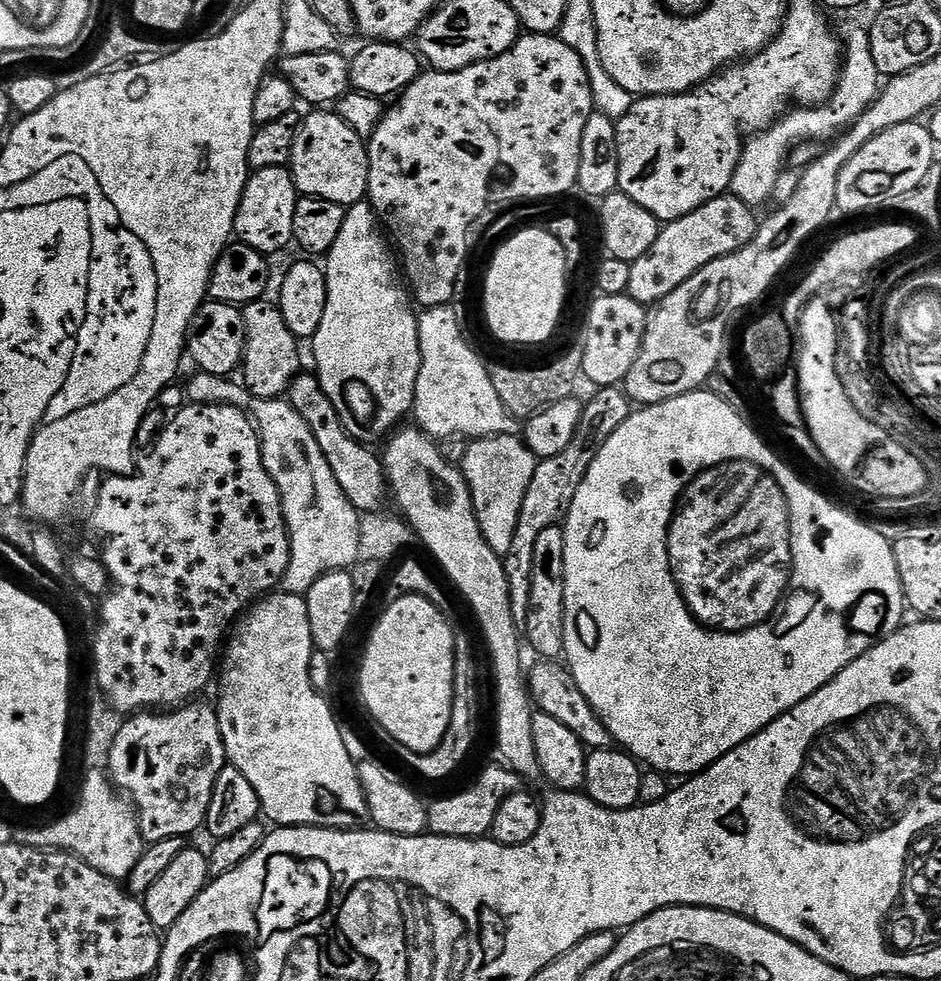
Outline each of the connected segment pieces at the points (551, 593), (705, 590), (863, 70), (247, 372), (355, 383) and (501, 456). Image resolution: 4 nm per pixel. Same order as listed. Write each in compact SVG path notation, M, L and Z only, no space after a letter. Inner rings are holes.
M563 527L547 528L534 542L534 574L530 574L530 600L526 640L532 643L537 657L552 662L564 650L564 611L566 610L566 542Z
M727 456L722 473L728 480L744 480L747 476L758 481L751 488L748 484L731 484L724 480L720 488L728 497L724 504L715 504L708 500L705 504L676 503L673 508L668 508L668 520L664 520L664 572L668 572L668 580L672 580L672 592L676 592L676 600L680 600L680 608L684 608L684 616L704 632L704 636L748 636L748 632L756 632L756 628L768 628L768 624L780 624L784 616L788 616L788 604L792 604L792 576L796 576L796 552L792 552L792 527L795 526L791 501L786 499L788 493L778 490L778 486L772 482L768 488L764 482L772 480L772 470L765 470L761 474L756 460L752 456ZM752 496L760 496L760 500L748 500ZM760 546L770 546L772 554L776 554L778 560L772 560L776 564L770 564L772 568L782 572L782 590L778 596L768 596L766 590L744 590L744 570L748 568L748 560L758 556L756 552Z
M862 26L843 33L840 81L832 91L832 97L825 104L793 107L763 132L749 135L745 139L740 161L732 175L731 195L753 206L766 203L780 180L780 171L786 168L788 156L797 143L824 142L835 137L875 102L881 87L882 77L878 66L874 66L874 54L870 54L868 28Z
M261 298L253 304L243 305L242 308L248 335L244 343L242 383L253 396L257 396L260 400L275 400L283 397L293 380L301 375L301 341L286 326L279 307L275 303L267 304L266 301L267 299Z
M367 202L353 204L345 211L342 231L338 234L338 239L334 242L334 246L331 250L328 251L326 257L326 275L328 278L326 314L322 314L322 326L318 326L318 330L310 337L312 356L316 359L314 375L316 379L320 381L326 398L330 398L330 402L334 406L334 410L338 414L338 418L342 422L344 429L352 435L353 440L358 440L362 444L372 446L375 445L375 440L380 440L387 432L394 431L395 428L399 426L400 419L402 419L407 412L409 415L409 413L413 411L416 403L416 383L418 382L418 374L422 366L422 350L420 349L420 335L418 334L420 321L417 313L415 311L412 313L413 305L410 303L409 289L402 283L402 272L398 267L397 257L390 247L389 237L386 235L380 220L376 217L376 213L373 212L371 204Z
M508 435L473 439L462 452L464 480L472 495L472 506L482 538L486 540L490 550L494 550L494 554L501 557L512 552L518 514L526 498L526 490L530 490L530 478L534 478L534 470L538 463L538 457L528 449L528 445L519 435Z

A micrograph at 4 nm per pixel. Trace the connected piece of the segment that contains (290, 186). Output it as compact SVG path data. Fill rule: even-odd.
M267 168L249 175L236 215L235 239L265 254L280 252L293 243L294 210L298 193L288 168Z

